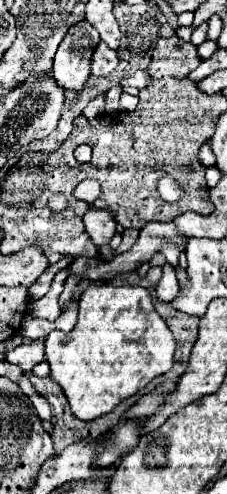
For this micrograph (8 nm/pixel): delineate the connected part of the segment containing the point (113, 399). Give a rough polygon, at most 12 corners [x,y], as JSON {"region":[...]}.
{"region":[[92,283],[50,375],[90,421],[170,371],[144,287]]}

